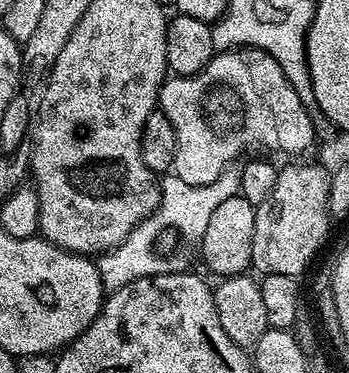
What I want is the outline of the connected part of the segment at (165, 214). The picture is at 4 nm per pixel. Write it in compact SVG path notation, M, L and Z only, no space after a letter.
M231 167L220 175L220 179L208 185L184 185L178 177L166 175L161 178L160 188L162 198L158 210L147 221L137 225L115 249L109 249L97 258L96 264L107 290L113 291L136 279L155 277L158 273L167 272L167 258L160 255L156 248L158 237L166 230L174 230L179 238L187 237L188 240L197 242L204 235L204 227L208 227L208 218L212 211L216 211L216 207L220 207L224 199L239 196L240 172Z

